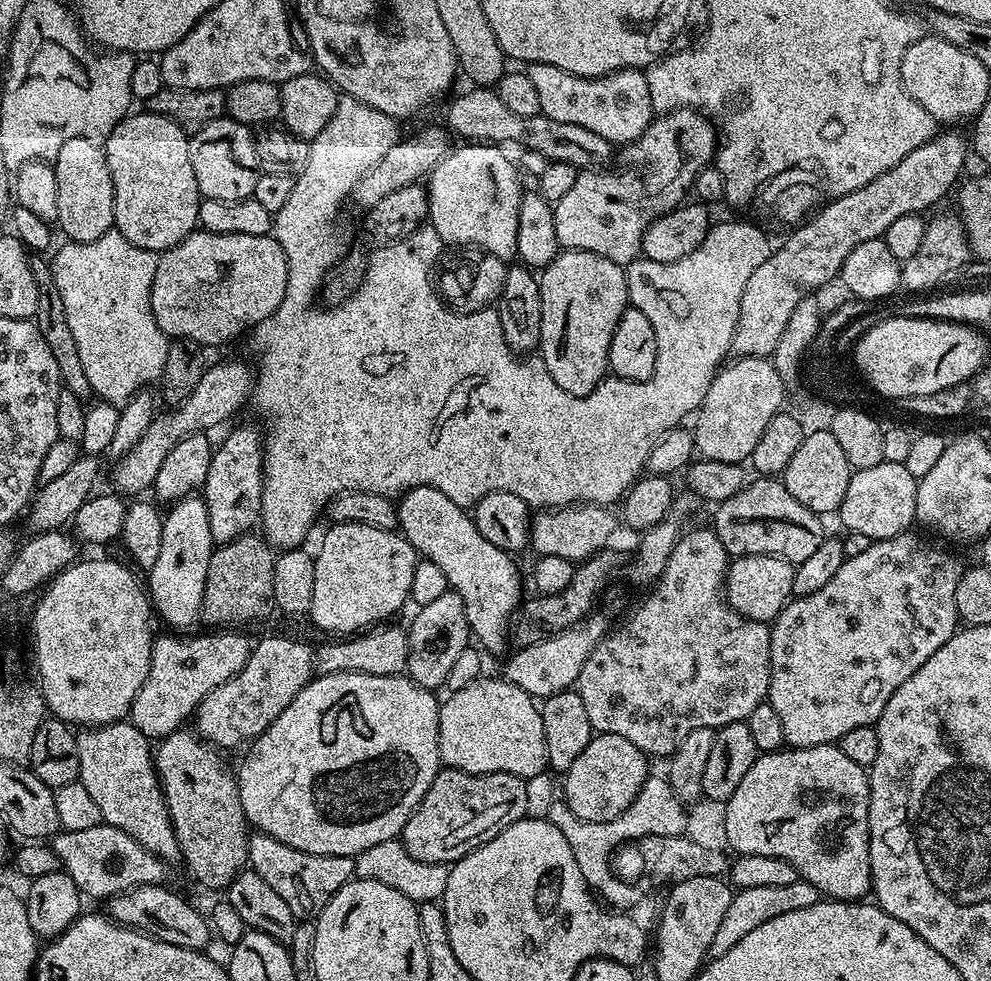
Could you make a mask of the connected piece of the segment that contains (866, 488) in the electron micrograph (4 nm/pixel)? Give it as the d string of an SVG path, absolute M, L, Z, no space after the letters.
M885 459L878 466L870 466L870 470L855 470L849 478L838 518L848 532L866 534L866 538L873 541L900 536L909 531L916 520L917 481L918 477L910 474L904 464Z

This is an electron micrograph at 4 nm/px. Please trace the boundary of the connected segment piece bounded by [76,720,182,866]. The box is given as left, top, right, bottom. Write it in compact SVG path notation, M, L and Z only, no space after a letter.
M128 720L103 724L98 728L85 727L77 733L76 741L78 742L79 782L90 793L90 798L94 798L98 810L102 810L103 823L125 831L130 838L152 852L165 865L179 865L182 857L178 838L174 834L174 826L170 822L170 814L164 801L151 741Z

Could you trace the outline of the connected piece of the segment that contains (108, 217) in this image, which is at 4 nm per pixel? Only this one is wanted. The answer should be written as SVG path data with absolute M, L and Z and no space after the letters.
M70 138L54 161L58 178L58 214L55 223L60 224L69 241L77 244L94 242L102 234L114 228L114 182L110 178L110 166L106 166L103 147L97 141L86 138Z

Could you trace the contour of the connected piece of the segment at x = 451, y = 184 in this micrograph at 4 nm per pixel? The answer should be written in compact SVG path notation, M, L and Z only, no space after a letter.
M464 142L461 148L453 147L442 162L427 177L428 214L430 227L436 231L438 238L448 246L471 246L489 252L499 260L508 262L516 256L518 246L518 206L522 189L519 182L517 165L503 152L503 147L495 143Z

